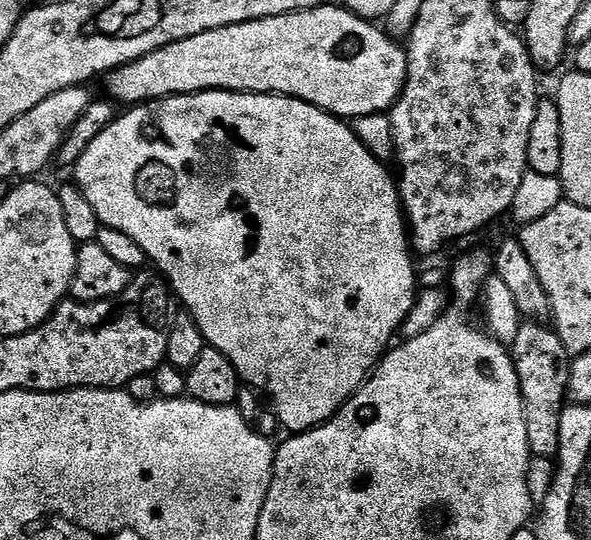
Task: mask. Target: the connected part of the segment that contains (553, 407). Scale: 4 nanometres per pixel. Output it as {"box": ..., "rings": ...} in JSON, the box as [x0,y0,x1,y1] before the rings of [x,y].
{"box":[509,321,572,458],"rings":[[[523,321],[515,338],[509,341],[509,352],[523,396],[525,411],[525,435],[529,435],[529,451],[532,458],[558,458],[561,443],[561,415],[568,400],[567,384],[571,374],[572,354],[550,324]]]}

